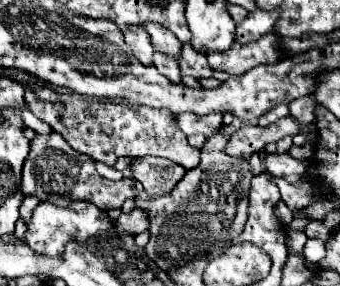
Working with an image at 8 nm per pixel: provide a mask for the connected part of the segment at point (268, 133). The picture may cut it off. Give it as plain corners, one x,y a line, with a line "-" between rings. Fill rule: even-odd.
285,115
267,127
257,127
257,125
241,127
231,135
227,153
233,157
249,159
253,151
261,151
267,143
275,143
285,135
297,135
297,133
301,133
301,123
293,115

